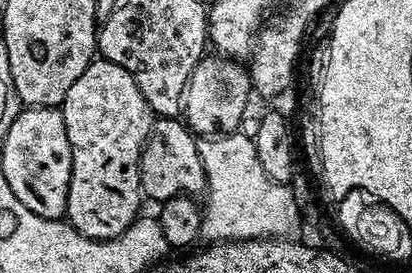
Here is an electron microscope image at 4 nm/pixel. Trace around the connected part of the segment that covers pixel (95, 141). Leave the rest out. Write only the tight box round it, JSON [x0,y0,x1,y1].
[61,58,153,240]

